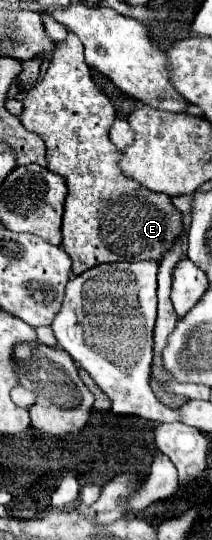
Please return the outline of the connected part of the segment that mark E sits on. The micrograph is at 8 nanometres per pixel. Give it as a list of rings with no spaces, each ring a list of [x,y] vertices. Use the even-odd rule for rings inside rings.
[[[68,31],[66,39],[54,45],[54,51],[48,59],[50,65],[44,79],[40,81],[40,85],[32,87],[32,91],[24,99],[22,125],[42,137],[42,141],[46,143],[48,169],[66,179],[68,195],[62,221],[62,249],[72,259],[72,273],[80,275],[86,269],[108,261],[160,261],[168,245],[178,237],[182,229],[182,213],[174,209],[168,195],[146,191],[146,187],[128,179],[120,171],[118,159],[122,157],[122,153],[108,139],[108,131],[116,113],[110,99],[92,81],[90,69],[84,61],[84,47],[78,41],[78,35]]]

